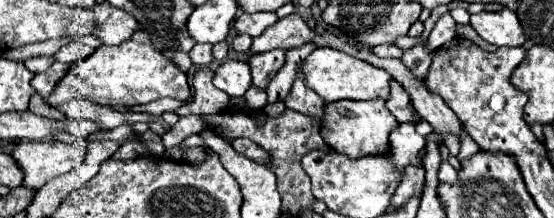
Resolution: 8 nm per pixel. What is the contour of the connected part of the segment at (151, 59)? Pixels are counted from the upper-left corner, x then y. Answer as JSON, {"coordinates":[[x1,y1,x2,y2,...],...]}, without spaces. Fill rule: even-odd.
{"coordinates":[[138,29,128,41,116,47,100,45,84,61,70,65,68,73,62,77,56,89,48,95,46,103,50,107,60,107,76,97,84,97,92,103,110,105,110,107,116,107,116,105,134,107,134,105,150,103,162,97,186,101,190,97,190,87,186,81,186,73,182,73,172,61,168,61,162,53,158,53,150,43,150,35]]}

